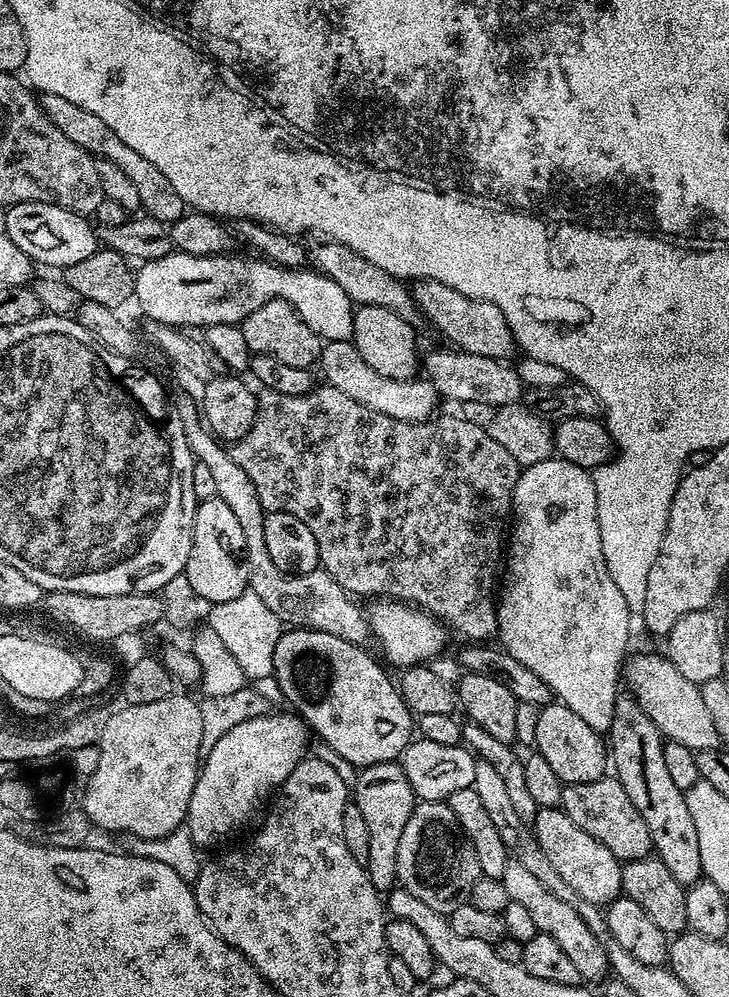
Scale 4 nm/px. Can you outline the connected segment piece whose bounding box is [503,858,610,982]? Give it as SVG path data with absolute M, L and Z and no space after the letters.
M511 858L506 862L503 882L508 899L520 903L533 916L536 931L550 934L550 938L554 938L554 942L562 946L562 951L578 969L581 981L603 981L609 975L608 951L604 949L604 941L597 938L594 930L590 930L590 926L582 920L575 904L567 904L562 898L558 898L558 894L554 894L538 878L534 878L534 874L530 874L530 870L522 866L522 862Z

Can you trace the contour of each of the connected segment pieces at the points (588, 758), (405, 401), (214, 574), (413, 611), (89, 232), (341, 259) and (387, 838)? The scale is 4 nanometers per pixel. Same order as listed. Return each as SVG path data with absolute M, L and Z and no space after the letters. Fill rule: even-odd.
M553 702L540 709L537 734L534 743L535 751L554 769L554 774L566 784L585 784L605 779L610 768L610 752L597 729L592 728L574 710L564 704Z
M330 340L320 349L318 369L325 376L327 387L342 390L354 402L362 402L362 406L370 406L370 410L378 410L378 414L386 414L402 422L418 422L423 424L437 415L436 403L442 400L435 386L427 378L399 380L398 378L382 378L371 366L362 362L362 354L358 354L356 345L351 340Z
M213 498L197 503L190 558L182 574L190 578L190 586L194 586L194 591L202 594L209 605L227 602L250 588L245 546L242 526L238 526L238 518L234 518L234 513L230 511L230 506L226 506L226 502Z
M377 599L367 605L368 626L374 640L388 656L389 665L397 664L403 670L413 666L424 666L448 644L449 629L437 617L427 613L419 606L413 606L402 600Z
M22 202L11 205L5 212L8 213L4 216L3 235L8 236L10 242L14 242L14 246L18 246L18 250L25 252L28 259L37 265L49 264L63 270L98 251L97 229L77 212L46 202Z
M320 243L324 244L311 245L311 263L331 280L338 282L338 286L342 286L342 290L346 290L346 294L352 299L353 305L362 308L382 306L382 310L390 310L398 314L407 324L419 325L418 322L422 320L421 311L412 299L409 285L401 277L391 276L386 270L382 270L382 266L374 266L374 262L366 262L362 254L350 250L345 244Z
M399 763L371 764L369 768L359 769L355 774L354 802L358 810L362 810L370 829L370 838L366 841L368 877L381 894L387 894L398 884L398 841L402 838L402 830L406 830L406 822L410 822L410 814L416 809L418 797Z

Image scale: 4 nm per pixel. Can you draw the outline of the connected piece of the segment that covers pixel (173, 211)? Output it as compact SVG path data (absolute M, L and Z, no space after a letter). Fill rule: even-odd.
M43 93L39 101L46 118L50 118L50 122L54 122L54 126L58 126L58 130L62 130L62 134L74 142L74 146L82 146L82 150L89 152L93 158L114 162L118 170L126 173L126 178L130 178L130 182L137 188L140 208L147 215L162 221L165 226L171 226L175 220L184 216L186 205L182 194L174 190L172 183L166 179L166 174L162 174L162 170L158 170L158 166L153 166L147 158L142 158L142 154L137 154L130 146L126 146L126 142L122 142L122 138L118 138L118 134L114 134L114 130L110 130L102 118L90 114L90 110L82 110L82 106L74 106L74 102L58 94Z

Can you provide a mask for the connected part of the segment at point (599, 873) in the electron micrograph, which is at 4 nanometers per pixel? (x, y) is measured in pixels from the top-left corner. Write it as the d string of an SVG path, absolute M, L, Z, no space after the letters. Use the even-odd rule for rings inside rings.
M540 808L534 821L534 831L538 838L538 846L542 846L542 854L550 858L554 870L562 877L562 882L570 886L583 899L591 904L607 906L617 899L622 892L622 867L621 861L617 860L602 842L590 838L586 830L578 830L574 822L560 808Z

